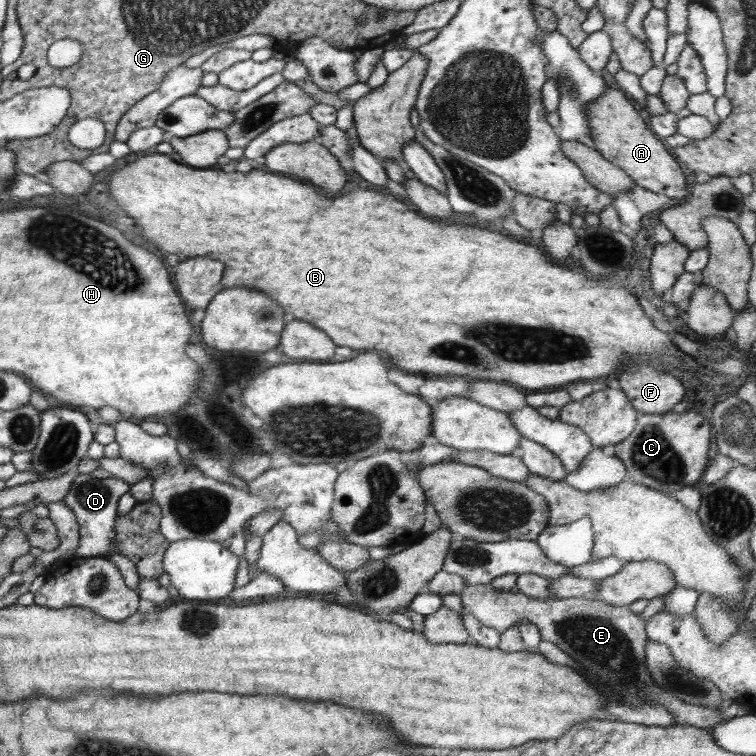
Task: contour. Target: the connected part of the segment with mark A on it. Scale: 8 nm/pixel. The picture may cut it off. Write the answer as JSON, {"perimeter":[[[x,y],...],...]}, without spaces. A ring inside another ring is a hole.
{"perimeter":[[[607,85],[604,93],[596,101],[590,101],[590,105],[586,107],[586,120],[596,150],[608,162],[628,174],[638,186],[678,201],[688,196],[686,178],[674,154],[671,154],[664,141],[648,128],[620,88]]]}

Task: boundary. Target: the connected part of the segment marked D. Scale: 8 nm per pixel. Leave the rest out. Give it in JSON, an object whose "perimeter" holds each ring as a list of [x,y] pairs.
{"perimeter":[[[77,474],[70,485],[70,491],[64,497],[64,504],[74,513],[78,523],[80,544],[75,555],[80,558],[104,556],[112,561],[120,570],[124,583],[131,589],[137,590],[140,580],[136,565],[122,554],[112,553],[112,542],[115,536],[114,525],[119,517],[117,506],[120,497],[130,490],[130,484],[118,477],[97,478],[88,474]]]}

